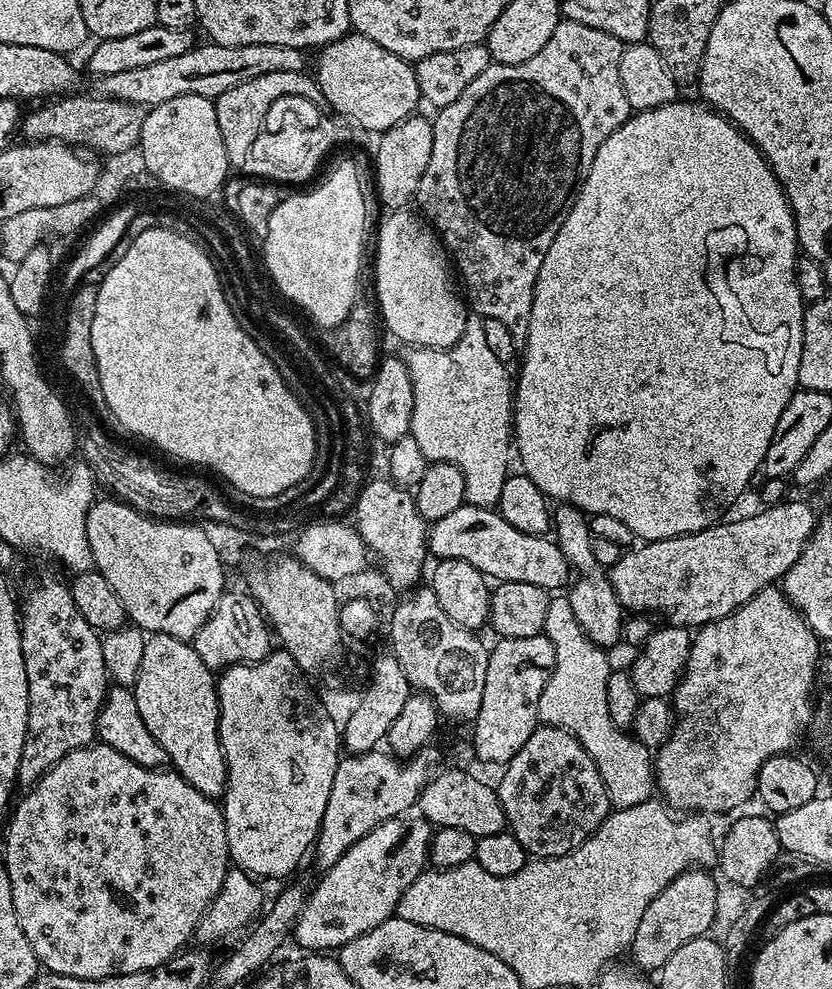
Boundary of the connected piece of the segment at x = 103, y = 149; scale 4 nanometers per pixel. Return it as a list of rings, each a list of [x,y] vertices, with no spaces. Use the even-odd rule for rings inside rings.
[[[76,95],[47,103],[50,105],[46,108],[35,107],[38,109],[29,116],[27,113],[22,120],[23,139],[28,142],[59,142],[79,146],[81,149],[93,148],[94,151],[108,156],[106,158],[123,157],[127,148],[135,149],[139,145],[140,131],[146,115],[145,109],[140,105],[121,100],[105,100],[95,95]]]

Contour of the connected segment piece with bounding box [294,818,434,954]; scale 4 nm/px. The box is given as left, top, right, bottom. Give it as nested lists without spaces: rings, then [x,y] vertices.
[[[423,818],[382,822],[366,838],[354,842],[334,866],[323,873],[316,889],[307,893],[294,929],[294,940],[316,954],[339,950],[382,922],[393,919],[402,894],[425,871],[434,839],[433,825]]]

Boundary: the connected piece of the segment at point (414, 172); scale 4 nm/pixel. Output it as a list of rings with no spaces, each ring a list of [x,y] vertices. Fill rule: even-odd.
[[[413,114],[408,119],[403,120],[401,124],[396,124],[389,128],[387,132],[380,136],[380,146],[374,153],[376,159],[376,188],[380,191],[380,200],[385,204],[388,210],[404,210],[409,207],[408,204],[416,196],[416,191],[421,188],[426,180],[428,164],[432,161],[432,147],[436,141],[436,135],[433,132],[433,121],[428,120],[421,114]]]

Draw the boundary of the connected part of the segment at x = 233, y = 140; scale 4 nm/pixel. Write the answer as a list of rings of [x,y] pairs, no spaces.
[[[278,70],[278,74],[261,74],[259,78],[250,78],[250,82],[242,82],[242,86],[234,86],[234,90],[226,90],[221,96],[215,97],[222,142],[233,165],[243,165],[247,161],[250,146],[254,146],[254,138],[258,138],[258,134],[265,131],[264,119],[267,111],[278,102],[278,98],[285,98],[287,95],[301,95],[321,106],[328,104],[326,94],[322,94],[315,75],[307,71]]]

